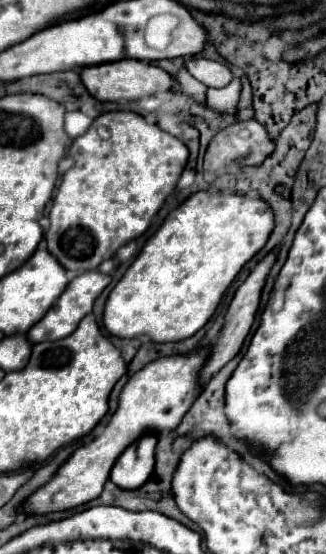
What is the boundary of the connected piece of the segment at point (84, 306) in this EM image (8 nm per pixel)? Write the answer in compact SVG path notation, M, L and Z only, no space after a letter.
M87 271L87 273L77 275L77 277L67 285L67 289L61 293L61 297L57 299L57 303L45 313L45 317L43 317L41 321L37 321L37 323L29 329L29 333L27 333L29 341L31 341L31 343L57 341L57 339L63 339L63 337L71 335L71 333L77 329L79 321L81 321L85 315L91 313L95 299L97 299L99 293L109 285L109 281L111 281L111 277L105 275L105 273L101 273L101 271Z

